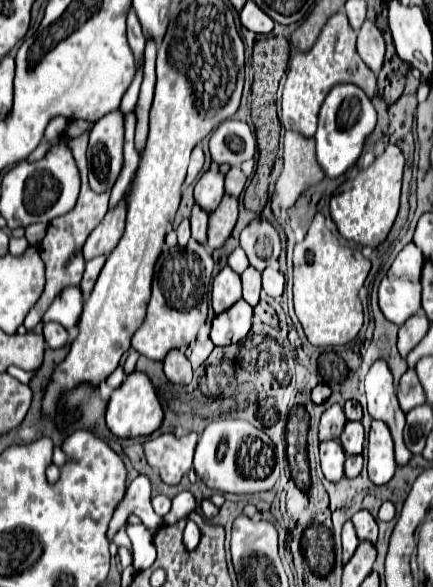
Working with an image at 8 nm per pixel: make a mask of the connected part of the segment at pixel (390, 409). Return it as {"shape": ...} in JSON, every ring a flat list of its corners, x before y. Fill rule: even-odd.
{"shape":[[377,359,367,377,365,377,365,391,367,391,367,405,369,415,373,419,381,419,389,425,393,439,395,439,395,459,397,465,405,465,411,459,411,451,403,445,403,427,405,427,405,413,399,407,393,375,385,359]]}

